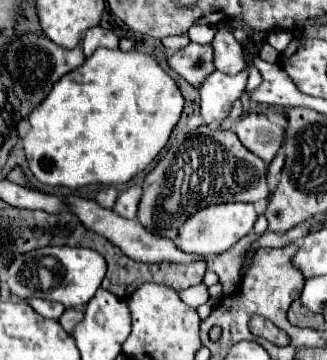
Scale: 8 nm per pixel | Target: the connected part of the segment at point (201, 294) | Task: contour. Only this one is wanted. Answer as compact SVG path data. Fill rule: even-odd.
M199 283L199 285L195 285L195 287L189 287L187 291L183 289L183 291L179 293L179 297L181 297L183 303L187 303L187 305L193 307L193 309L197 309L199 305L203 305L203 303L209 301L209 297L207 297L207 287L205 287L203 283Z

